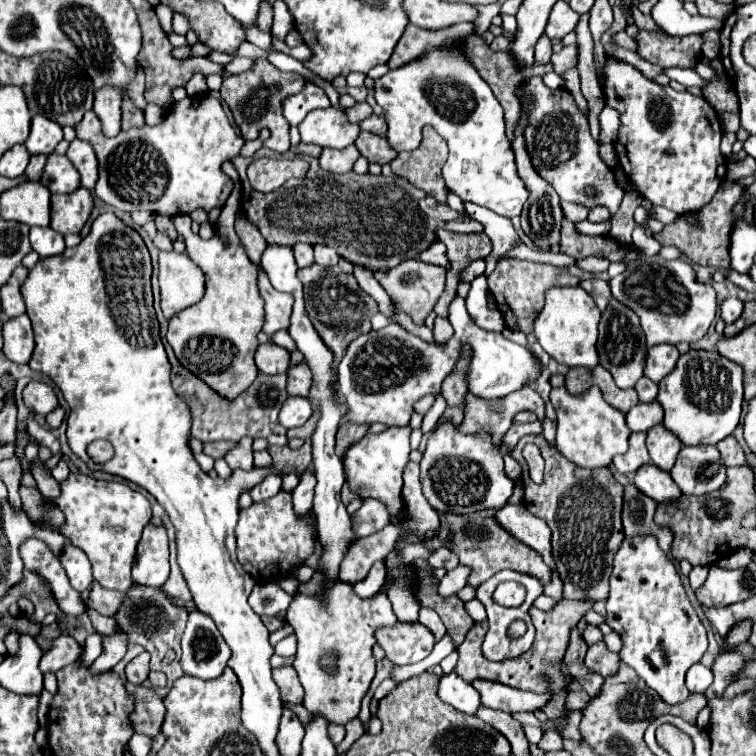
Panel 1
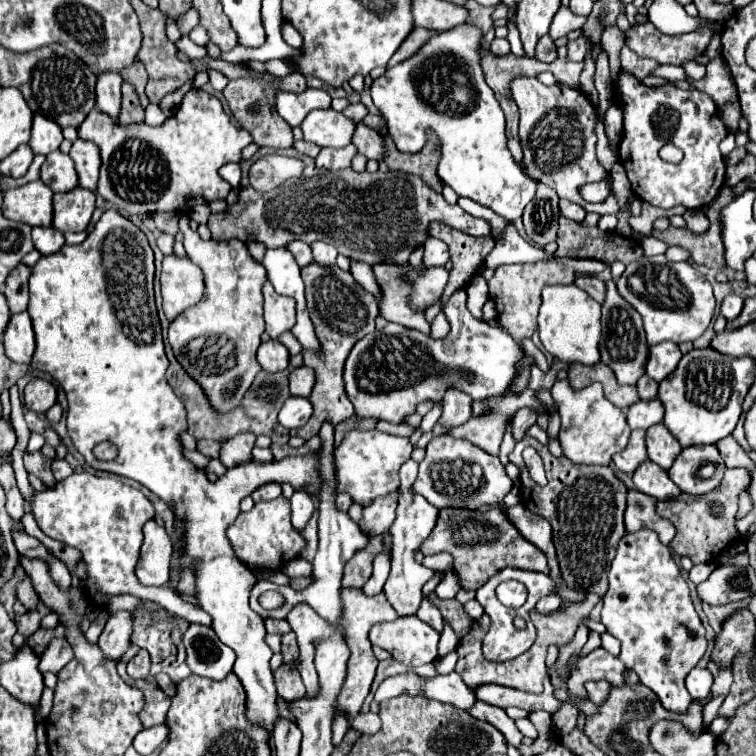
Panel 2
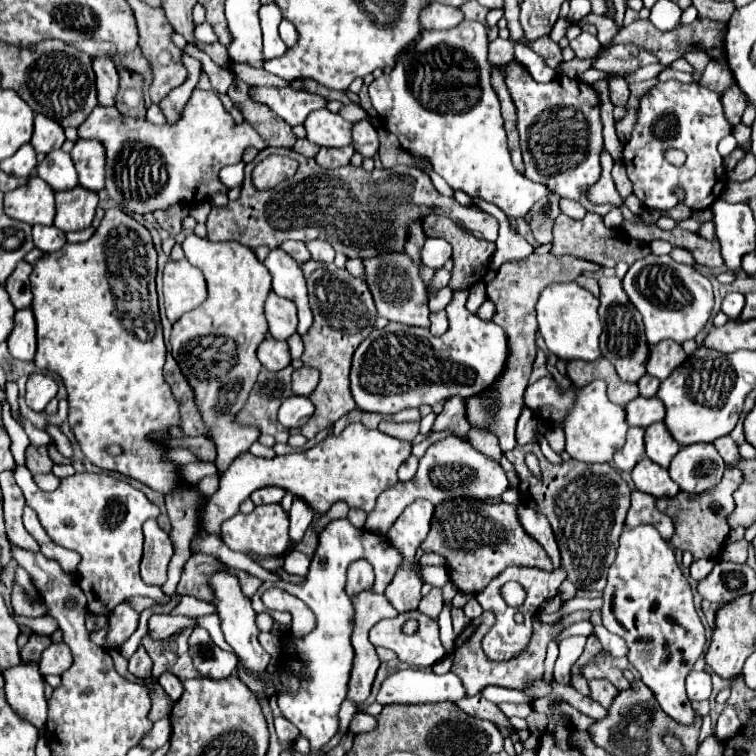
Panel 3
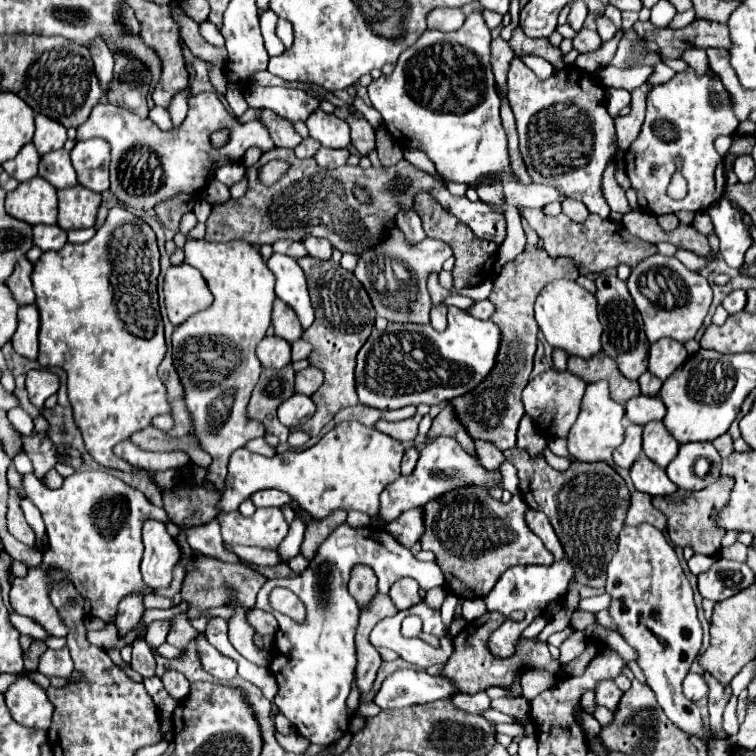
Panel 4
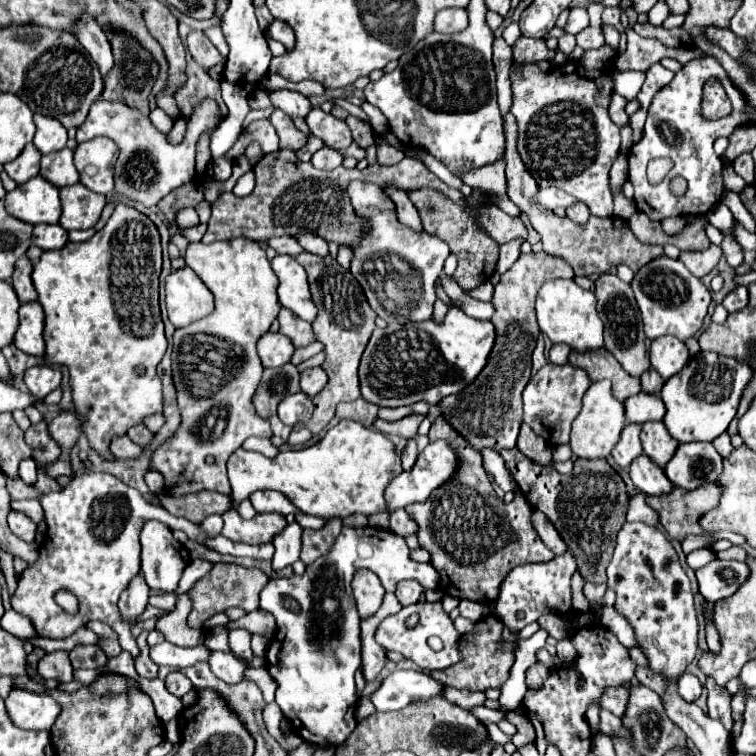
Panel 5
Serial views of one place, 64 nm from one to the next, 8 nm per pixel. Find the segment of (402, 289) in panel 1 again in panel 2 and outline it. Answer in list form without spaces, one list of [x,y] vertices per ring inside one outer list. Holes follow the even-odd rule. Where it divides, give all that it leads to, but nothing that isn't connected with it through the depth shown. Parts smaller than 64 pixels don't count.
[[[408,266],[406,278],[412,282],[412,294],[410,294],[412,306],[426,310],[430,304],[440,300],[446,280],[448,280],[448,270],[446,268],[428,268],[424,270],[424,274],[418,274],[412,266]]]

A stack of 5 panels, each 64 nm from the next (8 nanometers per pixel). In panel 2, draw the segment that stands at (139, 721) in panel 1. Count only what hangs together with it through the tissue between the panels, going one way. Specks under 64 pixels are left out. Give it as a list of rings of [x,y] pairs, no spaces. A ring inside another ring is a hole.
[[[128,678],[126,682],[144,690],[144,696],[146,696],[146,708],[142,710],[144,728],[166,722],[166,712],[170,708],[170,696],[166,696],[156,684],[152,684],[152,680],[132,680],[132,678]]]

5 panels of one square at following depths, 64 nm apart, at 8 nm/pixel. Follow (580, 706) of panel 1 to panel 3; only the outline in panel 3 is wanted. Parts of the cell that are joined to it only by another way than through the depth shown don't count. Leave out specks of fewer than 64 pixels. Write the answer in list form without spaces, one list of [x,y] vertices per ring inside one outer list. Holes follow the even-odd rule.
[[[600,652],[592,658],[592,662],[584,668],[582,676],[586,680],[592,680],[592,678],[606,678],[610,680],[618,690],[626,690],[630,688],[630,682],[624,678],[622,670],[628,668],[634,674],[636,680],[640,680],[641,676],[639,672],[628,662],[628,658],[614,658],[606,652]]]

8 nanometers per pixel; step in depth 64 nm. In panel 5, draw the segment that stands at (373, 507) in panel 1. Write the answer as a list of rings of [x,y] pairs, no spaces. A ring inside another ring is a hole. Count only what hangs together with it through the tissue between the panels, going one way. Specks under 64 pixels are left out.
[[[432,442],[428,444],[416,458],[416,464],[408,470],[398,474],[386,488],[386,502],[388,502],[388,512],[396,510],[396,508],[404,508],[408,504],[414,502],[422,502],[426,500],[426,496],[430,496],[430,492],[434,488],[438,488],[438,484],[442,484],[442,480],[450,478],[454,474],[454,464],[458,464],[458,456],[454,456],[454,450],[450,446],[442,442]]]

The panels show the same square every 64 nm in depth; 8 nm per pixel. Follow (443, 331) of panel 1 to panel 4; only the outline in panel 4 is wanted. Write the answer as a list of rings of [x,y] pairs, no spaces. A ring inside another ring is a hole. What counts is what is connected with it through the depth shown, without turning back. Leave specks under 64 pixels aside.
[[[436,304],[436,306],[432,308],[432,314],[430,314],[430,324],[434,326],[434,330],[442,332],[442,330],[446,328],[446,312],[448,312],[448,308],[446,308],[444,304]]]

